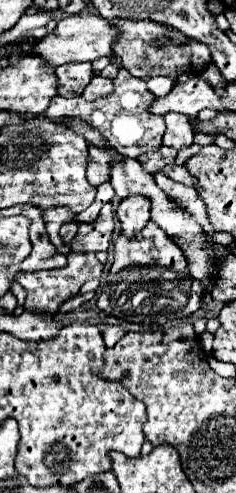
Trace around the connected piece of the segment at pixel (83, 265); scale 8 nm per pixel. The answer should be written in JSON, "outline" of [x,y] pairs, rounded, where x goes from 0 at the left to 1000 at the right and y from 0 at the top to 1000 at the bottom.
{"outline":[[[301,511],[284,519],[284,540],[258,548],[174,548],[174,552],[81,552],[72,572],[114,588],[114,604],[106,604],[106,625],[114,629],[174,629],[174,633],[216,633],[233,637],[250,629],[250,621],[292,609],[301,600],[318,600],[335,592],[335,584],[386,568],[386,564],[419,564],[436,535],[411,527],[411,519],[394,511]]]}

